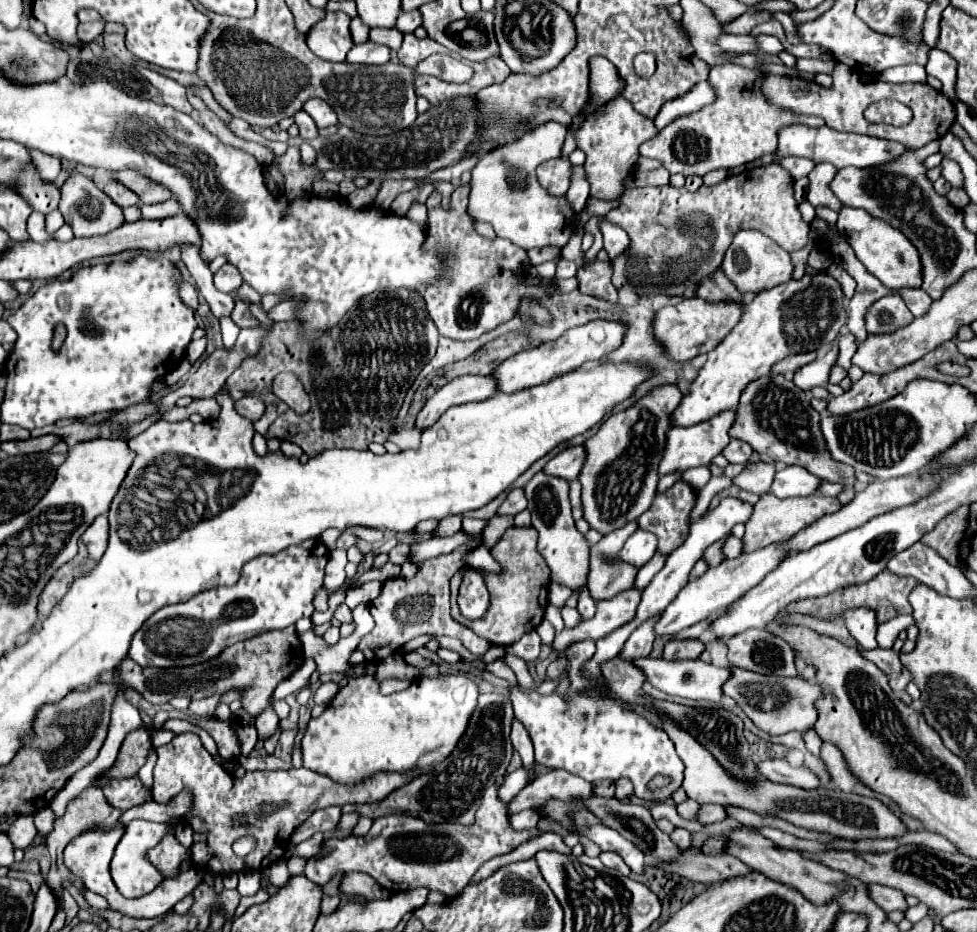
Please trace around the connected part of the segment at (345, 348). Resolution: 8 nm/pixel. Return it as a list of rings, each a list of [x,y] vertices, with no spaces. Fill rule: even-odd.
[[[397,291],[393,295],[369,295],[367,299],[361,299],[359,305],[351,309],[337,327],[329,329],[321,339],[313,343],[301,341],[299,325],[295,321],[275,323],[267,331],[259,353],[247,357],[227,379],[227,389],[231,395],[245,393],[263,399],[267,409],[265,415],[255,423],[255,431],[259,431],[265,439],[287,439],[299,445],[309,457],[315,457],[321,451],[333,447],[351,447],[363,451],[371,441],[385,443],[389,435],[395,433],[395,427],[391,427],[387,421],[395,421],[407,389],[417,379],[419,371],[433,359],[437,349],[439,331],[435,329],[435,323],[429,319],[427,311],[415,311],[413,305],[423,307],[423,297],[413,291]],[[281,371],[295,373],[297,379],[303,383],[307,395],[311,397],[311,409],[305,415],[293,413],[283,401],[275,399],[275,395],[271,393],[271,381]]]

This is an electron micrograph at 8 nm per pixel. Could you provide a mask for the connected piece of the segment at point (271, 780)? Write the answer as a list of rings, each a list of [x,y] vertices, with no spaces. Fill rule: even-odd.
[[[181,733],[171,743],[157,747],[157,765],[153,769],[153,799],[159,803],[169,801],[175,797],[183,787],[191,787],[195,795],[195,809],[185,817],[187,823],[195,829],[195,843],[191,847],[191,859],[195,867],[203,871],[211,871],[215,875],[239,873],[239,871],[265,871],[271,863],[279,861],[285,853],[285,847],[291,839],[295,827],[299,827],[309,815],[317,809],[331,807],[331,805],[355,805],[355,803],[379,803],[397,787],[413,781],[419,771],[407,771],[407,775],[395,773],[375,773],[371,779],[363,783],[343,785],[333,783],[327,775],[319,775],[305,767],[289,769],[289,771],[247,771],[243,779],[227,773],[219,767],[207,749],[203,747],[201,739],[193,733]],[[289,801],[289,807],[275,811],[267,819],[255,819],[255,809],[259,803],[283,803]],[[241,835],[255,835],[257,849],[247,857],[237,857],[231,849],[233,841]]]

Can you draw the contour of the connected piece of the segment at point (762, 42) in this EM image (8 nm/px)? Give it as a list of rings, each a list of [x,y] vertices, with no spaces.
[[[759,34],[756,37],[757,51],[755,53],[773,53],[777,55],[779,51],[783,51],[783,45],[777,37],[773,35]]]

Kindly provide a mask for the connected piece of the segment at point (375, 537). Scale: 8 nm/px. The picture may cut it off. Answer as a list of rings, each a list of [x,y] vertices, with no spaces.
[[[351,527],[349,533],[353,533],[357,539],[369,541],[369,543],[383,541],[383,531],[373,531],[373,529],[367,529],[367,527]]]

